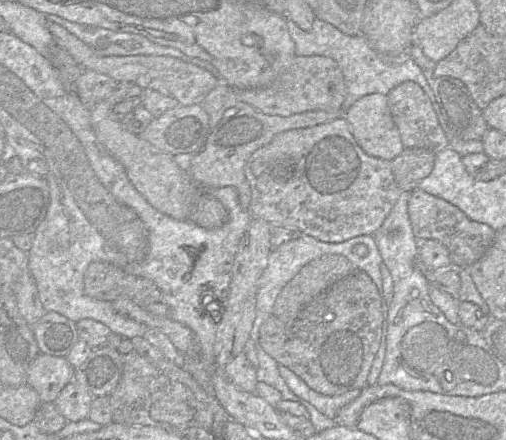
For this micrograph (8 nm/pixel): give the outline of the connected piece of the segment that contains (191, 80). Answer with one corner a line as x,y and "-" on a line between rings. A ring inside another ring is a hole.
48,20
48,29
57,47
66,50
84,70
93,70
105,74
118,82
131,82
143,89
152,89
176,99
181,105
201,104
205,97
219,83
219,80
208,70
190,62
169,56
132,55
132,56
100,56
96,50
88,46
64,27

